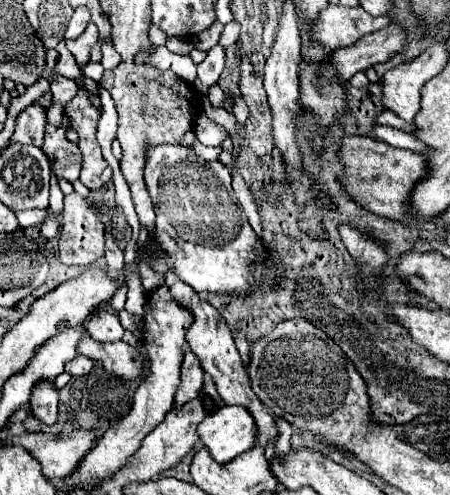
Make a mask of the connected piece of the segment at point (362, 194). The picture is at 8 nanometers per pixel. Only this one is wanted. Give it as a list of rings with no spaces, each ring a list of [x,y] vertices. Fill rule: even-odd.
[[[344,135],[338,149],[338,157],[344,167],[344,173],[340,175],[340,183],[358,205],[380,217],[402,221],[402,223],[414,219],[412,215],[406,215],[406,195],[410,193],[410,187],[414,187],[414,183],[418,183],[418,179],[426,175],[424,169],[426,157],[422,153],[396,149],[372,137]]]

